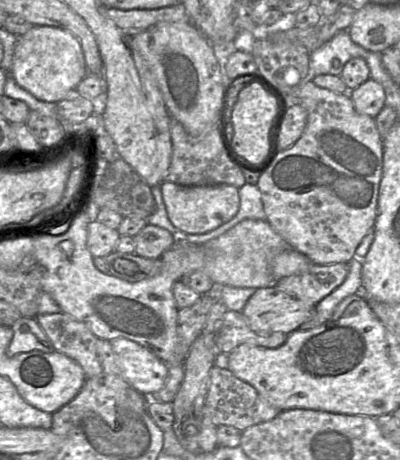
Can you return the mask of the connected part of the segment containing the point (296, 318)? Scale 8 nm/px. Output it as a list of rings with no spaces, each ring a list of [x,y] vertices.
[[[275,282],[256,289],[241,313],[254,332],[289,335],[313,317],[314,309],[278,289]]]

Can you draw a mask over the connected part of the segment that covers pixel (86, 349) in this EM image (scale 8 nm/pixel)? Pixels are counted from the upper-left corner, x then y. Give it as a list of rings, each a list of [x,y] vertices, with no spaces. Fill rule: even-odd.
[[[64,312],[35,317],[58,351],[81,366],[87,378],[98,376],[102,366],[96,352],[97,337],[82,322]]]

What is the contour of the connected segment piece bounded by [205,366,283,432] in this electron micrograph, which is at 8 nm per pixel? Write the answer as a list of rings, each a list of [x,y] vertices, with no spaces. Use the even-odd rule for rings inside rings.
[[[217,366],[210,370],[205,406],[210,410],[210,416],[216,426],[233,426],[240,432],[253,425],[270,421],[283,412],[264,400],[253,386],[237,378],[228,369]]]

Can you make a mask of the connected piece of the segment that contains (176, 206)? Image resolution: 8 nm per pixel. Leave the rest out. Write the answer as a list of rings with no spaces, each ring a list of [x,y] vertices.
[[[163,181],[160,184],[163,201],[171,223],[187,234],[204,234],[230,221],[238,212],[238,188],[220,184],[213,186],[182,186]]]

